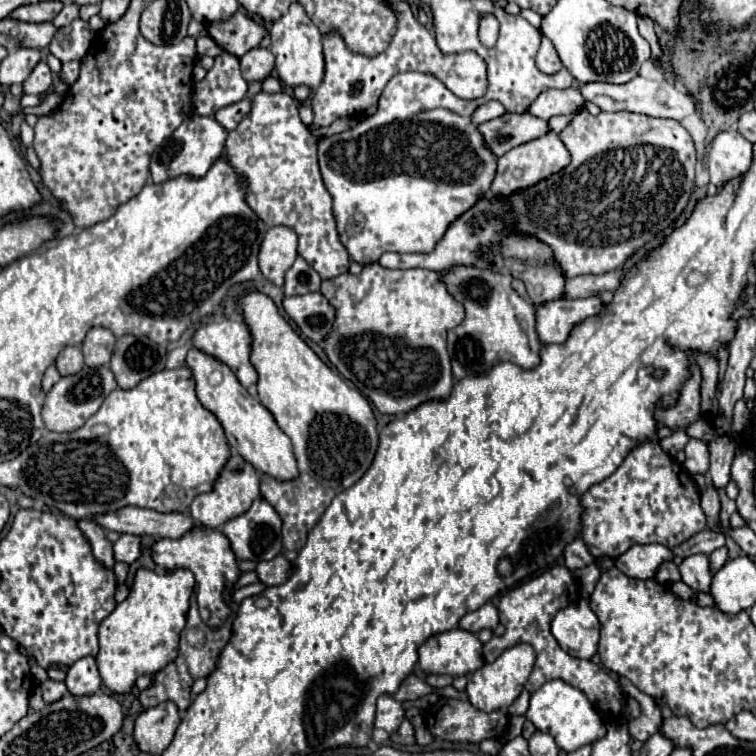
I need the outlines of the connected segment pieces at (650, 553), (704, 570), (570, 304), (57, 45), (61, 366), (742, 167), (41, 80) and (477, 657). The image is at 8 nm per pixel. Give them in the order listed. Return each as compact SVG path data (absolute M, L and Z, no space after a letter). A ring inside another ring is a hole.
M637 544L617 558L615 566L629 578L649 580L655 578L663 562L673 560L673 552L661 544Z
M695 554L683 560L683 564L679 566L681 572L681 580L693 588L693 592L705 592L709 594L711 590L711 568L709 568L709 558L705 554Z
M591 296L585 300L555 300L537 308L537 332L543 344L565 344L569 332L585 318L597 316L605 304L601 298Z
M77 18L69 26L57 30L57 34L53 36L53 40L49 44L49 50L61 62L81 60L87 54L91 40L93 40L93 34L89 30L89 24L81 18Z
M69 346L69 348L65 348L65 350L57 356L55 366L57 366L57 370L59 370L61 376L71 376L71 374L81 372L81 368L85 366L81 348L79 348L79 346Z
M737 130L719 132L707 156L707 170L711 184L721 190L729 180L745 176L753 164L753 144L745 140Z
M39 62L31 76L23 82L23 92L25 94L45 94L53 84L53 72L45 62Z
M461 628L431 636L419 648L419 666L425 674L471 674L483 666L481 642Z

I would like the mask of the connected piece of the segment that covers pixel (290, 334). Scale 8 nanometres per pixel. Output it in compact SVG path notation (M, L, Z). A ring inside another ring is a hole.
M251 290L237 298L237 304L241 308L241 314L245 318L245 324L251 332L251 364L259 374L257 388L259 388L259 400L261 404L273 414L279 428L291 438L293 452L299 466L299 478L291 482L277 482L275 478L261 476L261 494L263 498L279 512L283 518L283 548L287 552L299 552L305 546L309 530L321 520L325 508L329 508L333 496L353 486L371 466L379 434L375 428L375 416L367 402L367 398L357 392L357 388L351 387L346 380L335 370L327 366L301 338L299 334L289 326L289 322L279 314L275 302L259 292Z

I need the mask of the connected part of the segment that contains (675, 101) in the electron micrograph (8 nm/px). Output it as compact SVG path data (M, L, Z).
M633 78L627 84L603 84L603 82L591 82L585 86L579 86L583 98L587 102L597 104L603 112L637 112L653 118L671 118L671 120L683 120L691 114L695 114L695 102L689 92L673 86L667 80L647 80L647 78Z

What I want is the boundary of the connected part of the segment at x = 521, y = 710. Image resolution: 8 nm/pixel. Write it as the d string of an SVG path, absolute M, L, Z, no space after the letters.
M523 689L520 696L509 707L508 714L510 716L513 716L513 715L523 716L523 715L525 715L528 710L528 707L529 707L530 696L531 696L531 694L526 689Z

